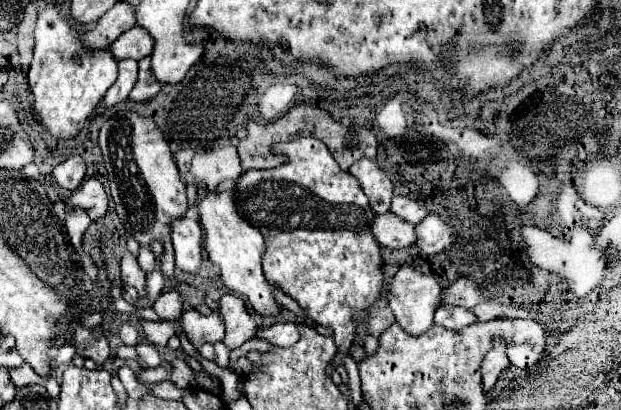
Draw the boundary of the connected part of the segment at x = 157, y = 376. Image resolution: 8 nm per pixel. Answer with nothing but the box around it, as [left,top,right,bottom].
[136,360,170,384]

